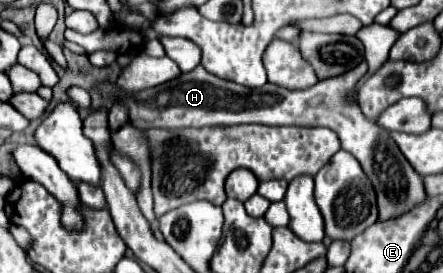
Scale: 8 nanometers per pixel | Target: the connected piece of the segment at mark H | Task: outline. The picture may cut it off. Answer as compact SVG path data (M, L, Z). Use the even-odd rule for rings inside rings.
M197 65L193 71L179 75L177 79L171 79L169 83L145 89L141 93L135 93L133 99L129 99L129 119L137 127L229 127L229 125L241 125L241 123L263 123L263 125L299 125L299 127L329 127L339 135L341 149L349 151L355 159L359 159L363 171L369 175L375 193L377 193L377 205L379 205L379 219L393 219L397 215L403 215L405 211L413 209L417 203L421 203L427 195L423 189L423 177L413 171L409 161L399 155L397 143L391 139L391 133L383 129L381 125L367 119L357 101L353 99L353 89L357 81L367 73L367 67L355 67L353 71L345 71L345 75L337 75L333 79L323 79L317 85L303 89L303 91L289 91L271 83L265 83L259 89L241 87L237 83L219 79L215 75L209 75L201 65Z

